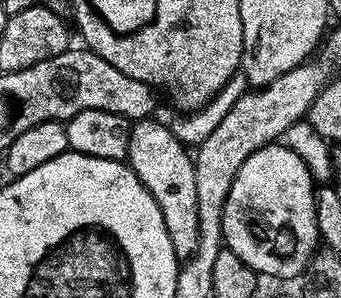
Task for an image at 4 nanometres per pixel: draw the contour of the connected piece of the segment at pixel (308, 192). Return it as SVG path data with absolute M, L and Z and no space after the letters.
M279 141L269 143L257 149L257 153L245 157L245 165L241 165L241 169L237 169L237 177L233 177L233 189L229 189L223 214L226 250L237 253L237 257L241 257L241 261L245 261L245 265L249 265L260 276L272 275L275 279L302 276L321 243L316 203L317 183L311 180L306 161L293 148L283 145Z

